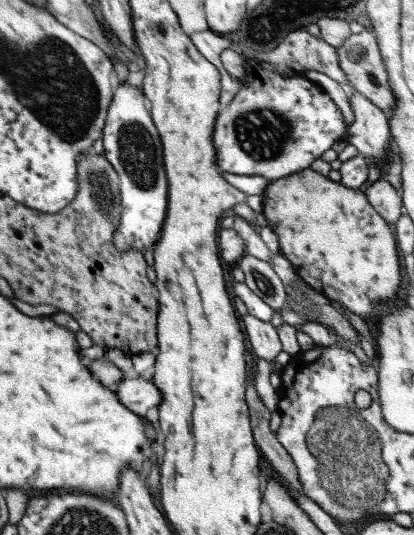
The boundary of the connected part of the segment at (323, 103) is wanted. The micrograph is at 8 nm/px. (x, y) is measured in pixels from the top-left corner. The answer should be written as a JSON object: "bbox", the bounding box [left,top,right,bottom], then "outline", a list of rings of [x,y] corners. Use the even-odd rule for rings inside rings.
{"bbox":[211,61,347,183],"outline":[[[249,61],[247,65],[245,75],[237,79],[239,89],[235,97],[219,107],[215,129],[211,131],[215,169],[219,173],[263,177],[267,183],[273,183],[311,167],[333,143],[347,137],[341,111],[303,73],[277,73],[257,61]]]}

